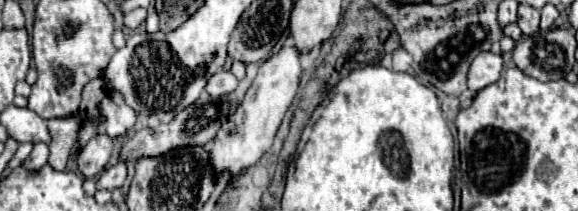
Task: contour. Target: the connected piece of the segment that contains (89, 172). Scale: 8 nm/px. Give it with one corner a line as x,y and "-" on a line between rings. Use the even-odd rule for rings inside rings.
108,135
92,137
78,153
78,169
84,177
96,177
104,171
112,153
112,139

